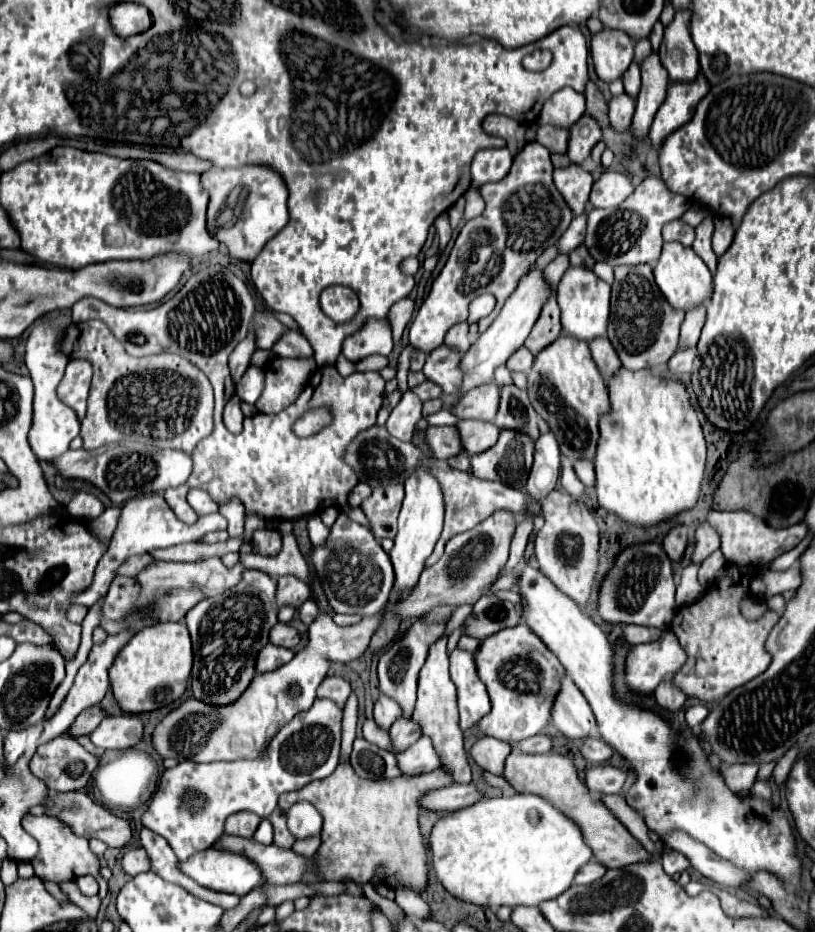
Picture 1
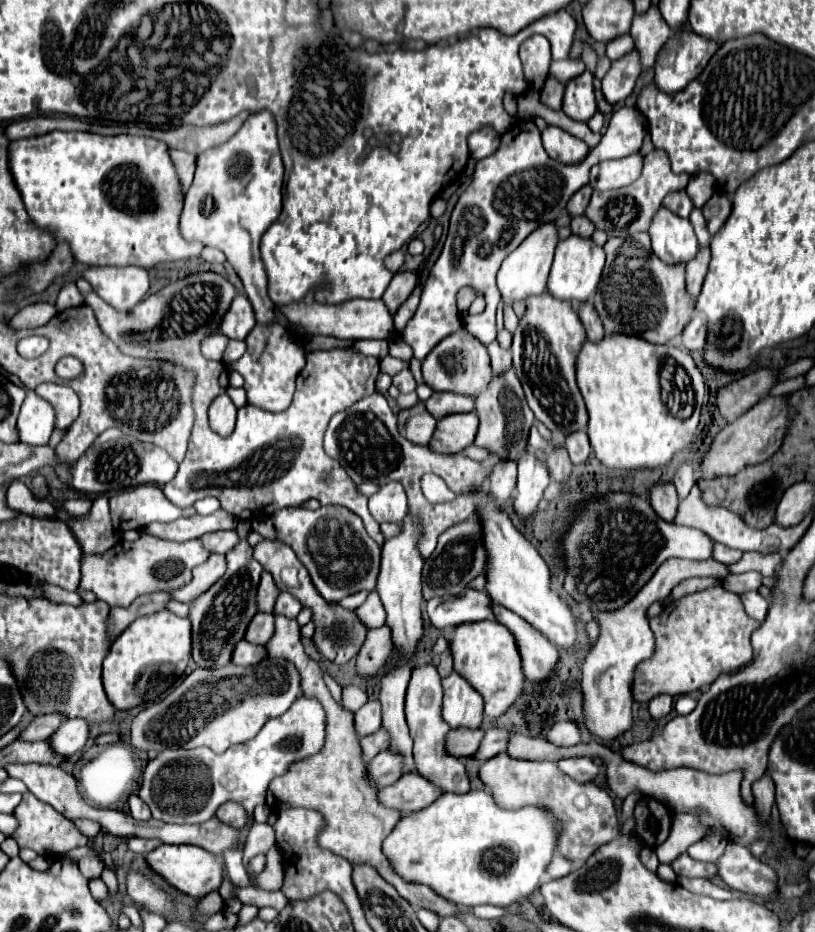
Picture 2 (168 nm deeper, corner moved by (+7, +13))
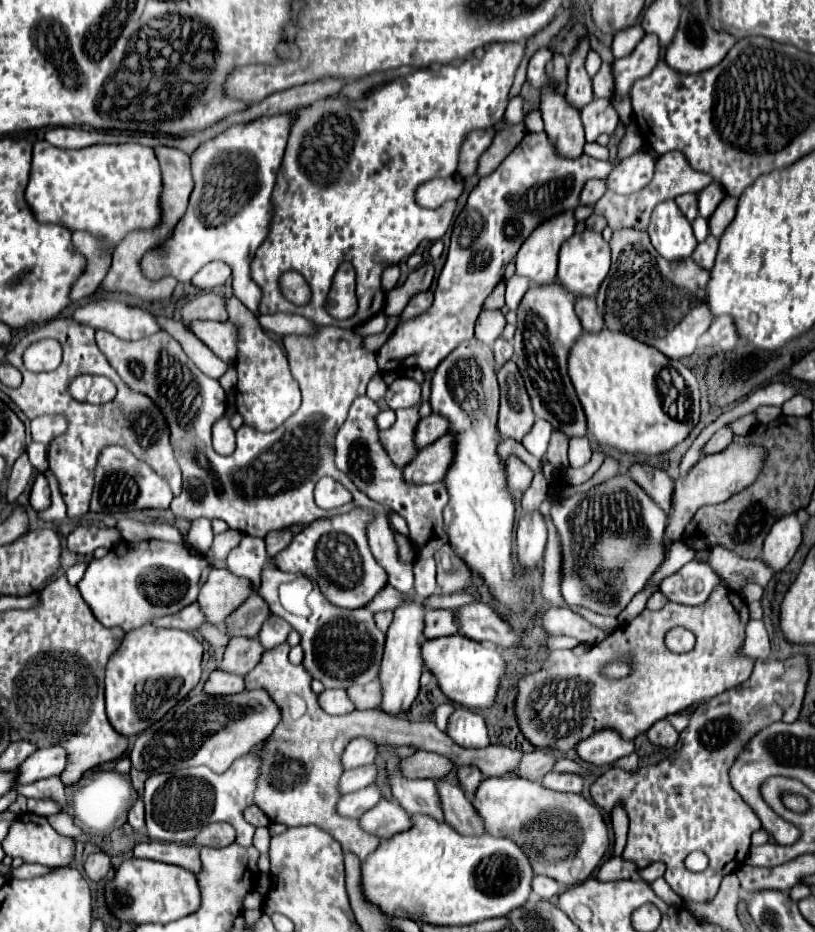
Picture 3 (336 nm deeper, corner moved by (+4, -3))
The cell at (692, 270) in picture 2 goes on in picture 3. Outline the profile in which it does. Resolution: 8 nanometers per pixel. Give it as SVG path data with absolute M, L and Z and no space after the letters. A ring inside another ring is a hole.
M707 236L707 240L701 242L701 244L695 248L695 254L693 254L695 264L701 266L701 268L705 268L705 270L711 270L713 264L715 264L715 256L717 256L717 244L719 244L717 238Z

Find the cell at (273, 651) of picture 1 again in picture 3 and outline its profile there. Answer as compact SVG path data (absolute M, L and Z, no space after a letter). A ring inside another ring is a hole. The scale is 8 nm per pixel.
M213 670L209 680L203 686L203 690L211 696L237 694L237 692L243 692L243 688L245 688L243 676L235 676L233 672L223 672L223 670Z

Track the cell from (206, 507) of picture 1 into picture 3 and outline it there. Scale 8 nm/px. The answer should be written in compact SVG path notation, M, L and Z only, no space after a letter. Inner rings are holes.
M199 518L191 524L189 530L189 544L205 554L213 542L213 530L211 530L211 520L209 518Z

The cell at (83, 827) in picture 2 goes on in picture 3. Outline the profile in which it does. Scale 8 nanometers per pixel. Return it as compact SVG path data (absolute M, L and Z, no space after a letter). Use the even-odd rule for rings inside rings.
M59 812L59 814L49 816L49 824L63 836L71 836L71 838L83 836L83 830L79 826L75 826L73 816L69 816L67 812Z

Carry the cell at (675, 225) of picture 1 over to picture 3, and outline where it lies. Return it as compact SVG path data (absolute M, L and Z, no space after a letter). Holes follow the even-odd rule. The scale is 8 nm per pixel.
M683 194L683 196L677 196L675 198L679 210L683 212L683 216L693 222L697 218L697 194Z

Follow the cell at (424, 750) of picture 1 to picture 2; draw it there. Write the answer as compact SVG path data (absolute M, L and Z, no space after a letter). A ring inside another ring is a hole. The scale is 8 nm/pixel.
M384 750L366 764L366 776L376 788L394 784L402 774L402 758L394 750Z

